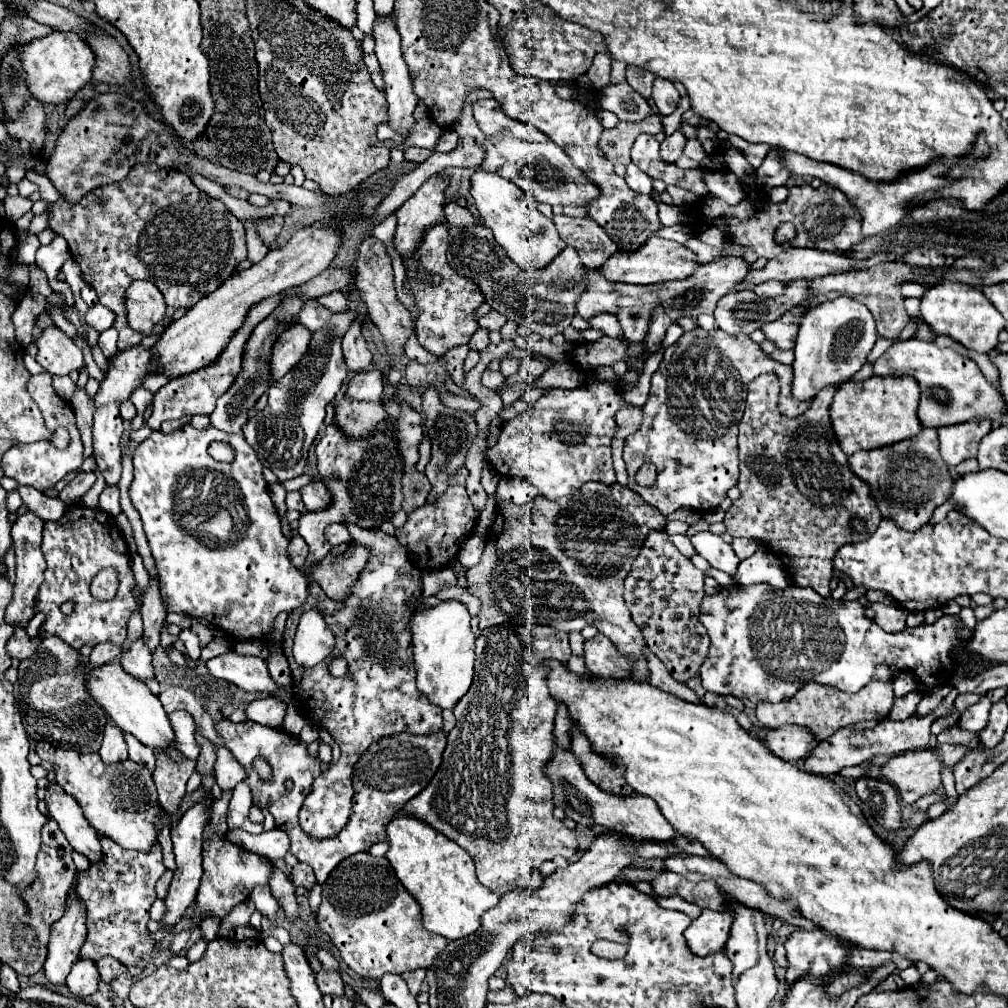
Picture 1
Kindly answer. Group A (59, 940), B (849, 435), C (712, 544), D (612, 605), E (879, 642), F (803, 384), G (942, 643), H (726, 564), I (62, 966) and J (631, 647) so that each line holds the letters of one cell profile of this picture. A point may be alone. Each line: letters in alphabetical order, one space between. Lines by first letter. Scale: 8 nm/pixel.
A I
B
C H
D J
E G
F

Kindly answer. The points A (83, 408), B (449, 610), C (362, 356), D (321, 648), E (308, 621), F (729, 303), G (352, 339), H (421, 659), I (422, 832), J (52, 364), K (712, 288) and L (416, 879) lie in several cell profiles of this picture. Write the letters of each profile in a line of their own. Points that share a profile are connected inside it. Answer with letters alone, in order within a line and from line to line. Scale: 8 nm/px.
A
B H
C G
D E
F
I L
J
K

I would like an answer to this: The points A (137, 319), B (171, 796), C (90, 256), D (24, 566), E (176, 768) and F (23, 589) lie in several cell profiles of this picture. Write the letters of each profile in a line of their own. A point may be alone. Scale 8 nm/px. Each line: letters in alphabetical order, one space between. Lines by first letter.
A
B E
C
D F

